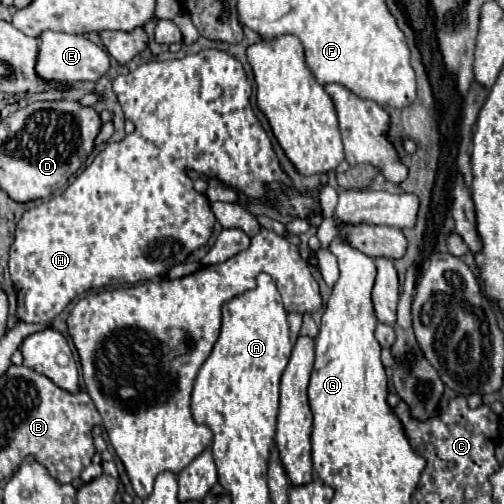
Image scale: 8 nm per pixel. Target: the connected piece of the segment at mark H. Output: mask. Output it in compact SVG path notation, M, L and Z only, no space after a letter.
M200 50L198 54L190 54L190 56L184 56L184 58L176 58L176 60L164 60L164 62L146 62L146 64L140 64L134 72L126 74L126 76L118 76L114 82L114 92L118 96L118 102L124 110L124 116L128 120L134 122L134 132L128 134L124 140L120 142L112 142L112 144L106 144L106 148L94 158L94 162L80 174L76 176L76 180L58 196L50 198L48 202L42 202L40 206L34 206L34 208L28 208L20 222L16 224L16 234L14 234L14 244L10 248L10 278L16 286L16 294L18 294L18 308L16 308L16 318L18 322L28 322L28 324L42 324L42 326L50 326L52 320L80 294L88 292L88 290L94 290L94 288L104 288L104 286L114 286L114 284L136 284L136 282L144 282L144 280L152 280L160 274L166 274L172 266L176 264L182 264L186 262L186 258L202 248L208 240L210 240L210 234L212 234L212 228L214 228L214 214L210 210L210 204L208 204L208 198L198 194L194 190L194 182L192 178L186 174L186 162L188 162L188 170L194 170L202 176L210 176L210 178L218 178L220 182L224 182L226 186L232 186L232 188L238 188L242 190L248 198L252 200L264 200L268 190L270 190L270 184L272 182L278 182L286 188L292 188L292 180L290 176L282 170L280 166L280 160L272 148L272 142L266 134L266 130L262 128L260 120L256 118L252 106L250 106L250 94L252 94L252 86L246 78L246 72L242 68L242 64L222 52L222 50Z

